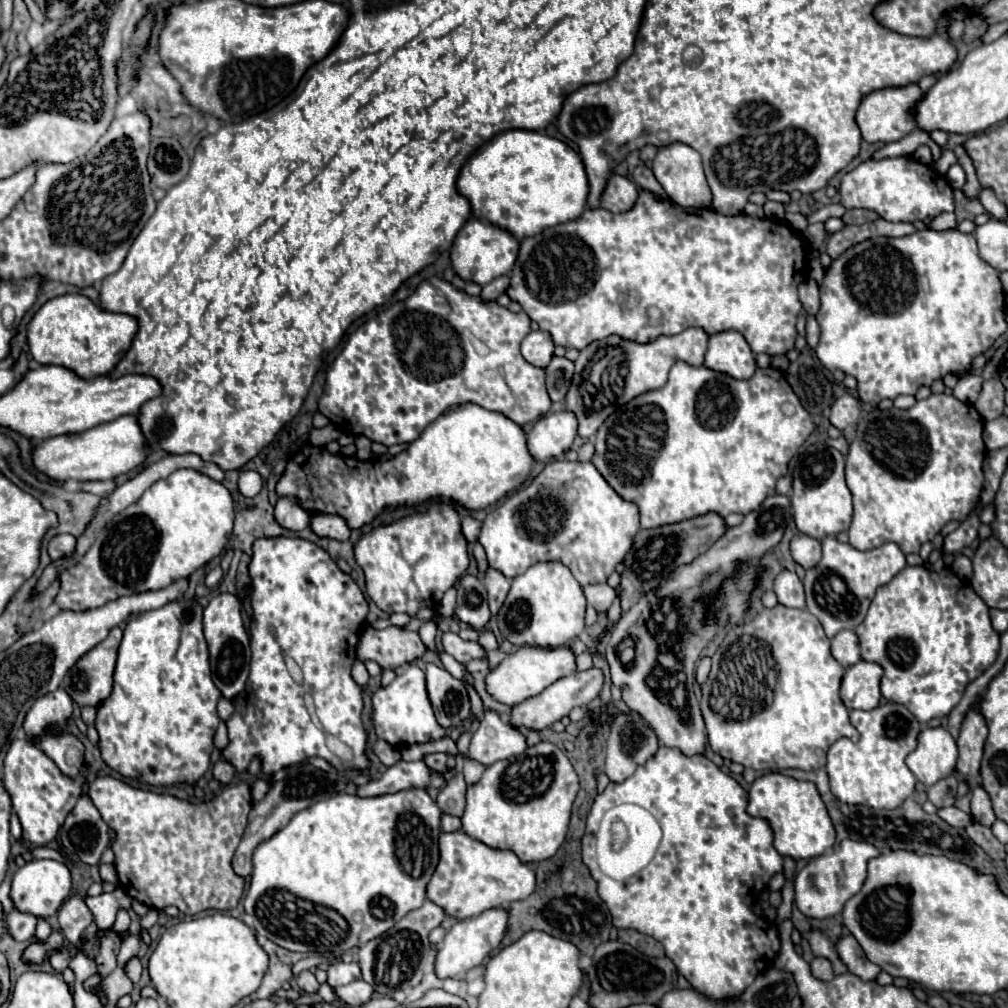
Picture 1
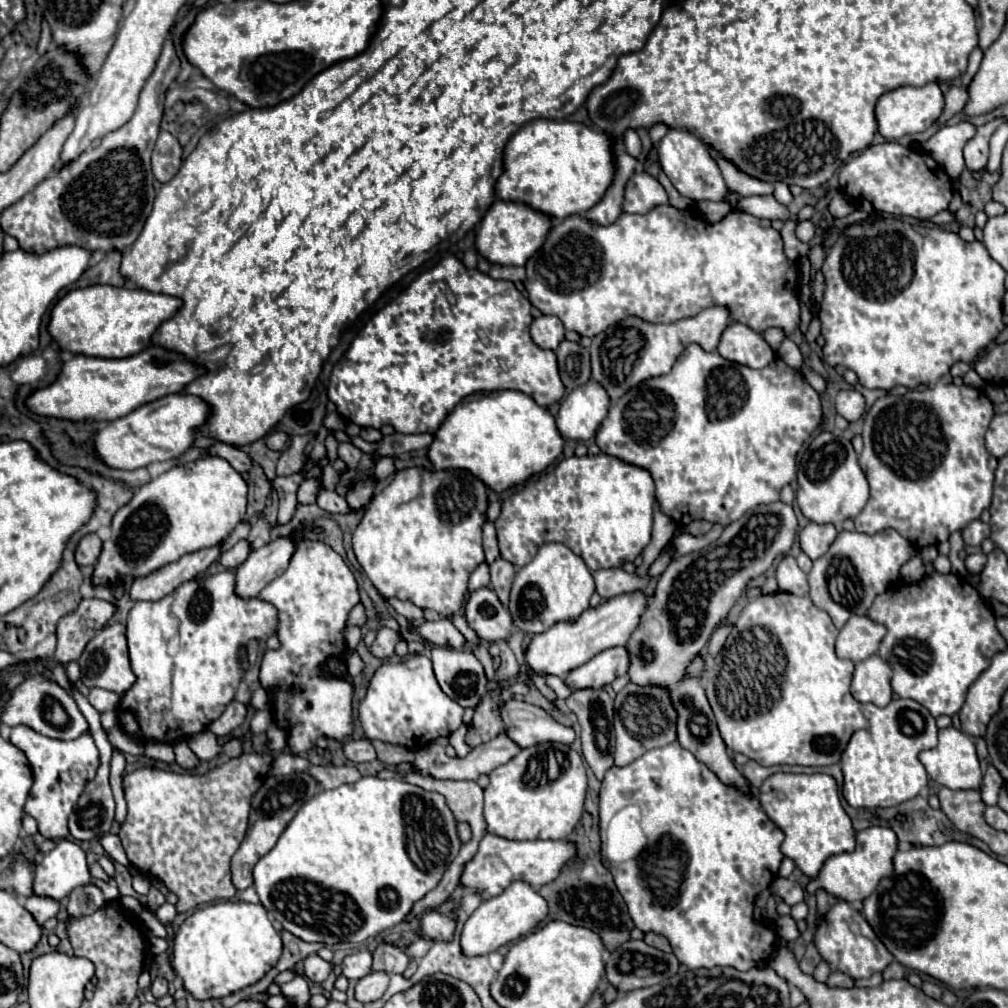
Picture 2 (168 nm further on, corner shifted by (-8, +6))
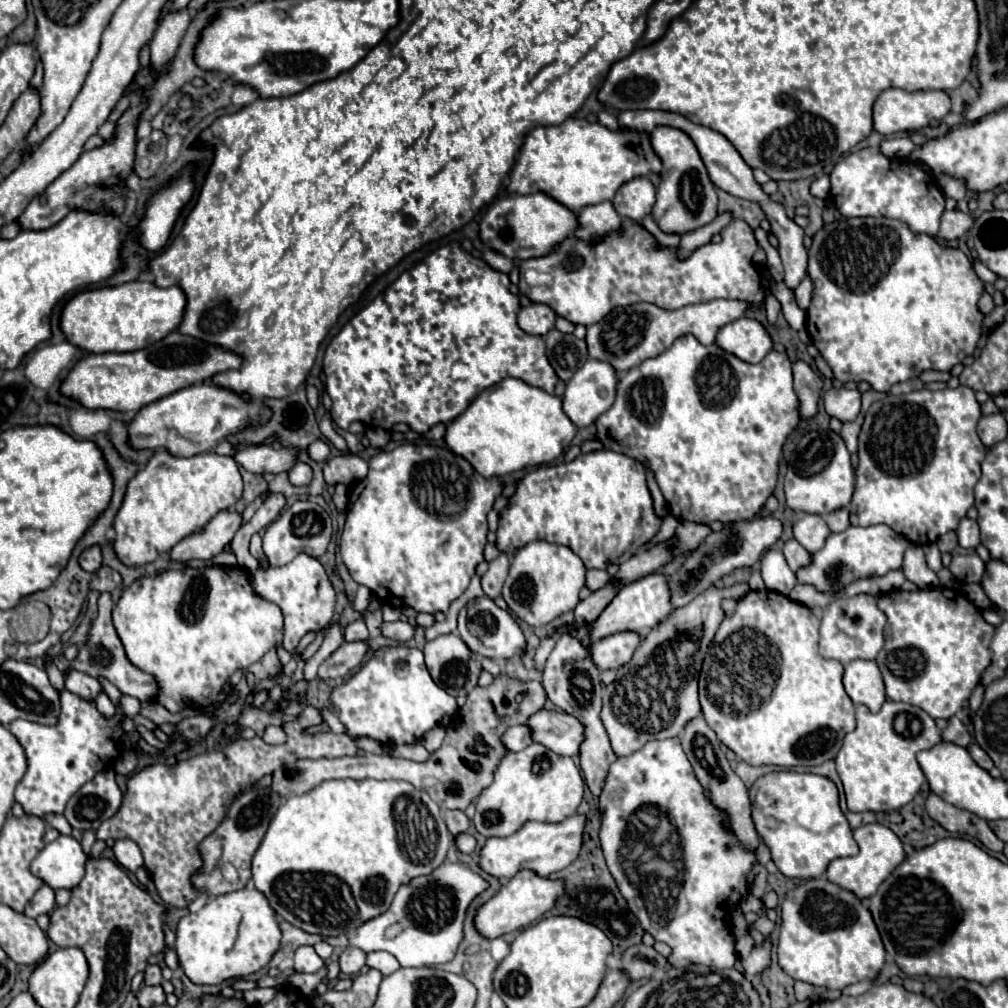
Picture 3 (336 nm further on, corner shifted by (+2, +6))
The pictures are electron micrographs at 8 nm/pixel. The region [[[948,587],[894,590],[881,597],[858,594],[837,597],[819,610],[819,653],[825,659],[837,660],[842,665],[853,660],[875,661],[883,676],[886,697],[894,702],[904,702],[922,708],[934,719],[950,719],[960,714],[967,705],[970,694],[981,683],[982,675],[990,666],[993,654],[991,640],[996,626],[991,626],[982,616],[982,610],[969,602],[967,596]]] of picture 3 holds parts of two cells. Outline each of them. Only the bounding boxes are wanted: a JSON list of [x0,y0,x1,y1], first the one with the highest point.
[[875,586,997,719],[819,594,887,665]]

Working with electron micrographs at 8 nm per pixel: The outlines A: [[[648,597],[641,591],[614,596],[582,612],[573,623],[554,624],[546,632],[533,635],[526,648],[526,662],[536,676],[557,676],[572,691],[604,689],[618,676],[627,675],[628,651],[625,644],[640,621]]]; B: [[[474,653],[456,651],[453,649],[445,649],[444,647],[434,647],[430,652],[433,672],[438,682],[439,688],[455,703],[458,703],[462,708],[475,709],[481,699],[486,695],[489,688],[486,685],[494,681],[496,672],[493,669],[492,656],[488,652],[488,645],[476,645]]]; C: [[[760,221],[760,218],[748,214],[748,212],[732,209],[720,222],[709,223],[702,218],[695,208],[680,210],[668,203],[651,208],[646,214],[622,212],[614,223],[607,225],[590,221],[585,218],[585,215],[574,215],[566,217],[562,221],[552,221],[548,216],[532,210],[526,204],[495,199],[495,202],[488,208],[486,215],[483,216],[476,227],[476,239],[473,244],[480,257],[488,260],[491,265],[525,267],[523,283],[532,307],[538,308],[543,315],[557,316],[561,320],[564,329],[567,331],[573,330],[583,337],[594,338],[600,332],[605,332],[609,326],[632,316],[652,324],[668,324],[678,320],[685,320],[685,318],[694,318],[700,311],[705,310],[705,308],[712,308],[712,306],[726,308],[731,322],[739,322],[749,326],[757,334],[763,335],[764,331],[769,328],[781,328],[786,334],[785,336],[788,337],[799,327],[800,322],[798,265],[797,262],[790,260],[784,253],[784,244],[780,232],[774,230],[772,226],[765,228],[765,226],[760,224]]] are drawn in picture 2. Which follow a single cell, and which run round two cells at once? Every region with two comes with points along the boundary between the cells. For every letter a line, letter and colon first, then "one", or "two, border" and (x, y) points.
A: two, border (624, 646), (610, 647), (600, 651), (572, 669), (563, 679)
B: two, border (474, 653), (473, 655), (482, 665), (483, 673), (488, 683)
C: two, border (552, 221), (541, 245), (525, 262), (525, 266)

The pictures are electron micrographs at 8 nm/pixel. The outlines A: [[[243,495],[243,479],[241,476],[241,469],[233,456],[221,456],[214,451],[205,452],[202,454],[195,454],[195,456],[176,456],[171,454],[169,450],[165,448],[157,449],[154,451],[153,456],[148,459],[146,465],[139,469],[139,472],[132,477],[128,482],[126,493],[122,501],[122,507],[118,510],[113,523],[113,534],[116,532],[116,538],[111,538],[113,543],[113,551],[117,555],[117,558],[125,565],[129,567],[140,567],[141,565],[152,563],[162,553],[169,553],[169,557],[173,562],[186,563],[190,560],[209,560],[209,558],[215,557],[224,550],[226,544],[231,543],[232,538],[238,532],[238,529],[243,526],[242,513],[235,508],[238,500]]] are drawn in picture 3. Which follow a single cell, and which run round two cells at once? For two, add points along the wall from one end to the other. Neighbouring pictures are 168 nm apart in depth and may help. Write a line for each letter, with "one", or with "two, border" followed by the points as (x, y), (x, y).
A: two, border (234, 508), (218, 511), (202, 528), (182, 538), (169, 553)

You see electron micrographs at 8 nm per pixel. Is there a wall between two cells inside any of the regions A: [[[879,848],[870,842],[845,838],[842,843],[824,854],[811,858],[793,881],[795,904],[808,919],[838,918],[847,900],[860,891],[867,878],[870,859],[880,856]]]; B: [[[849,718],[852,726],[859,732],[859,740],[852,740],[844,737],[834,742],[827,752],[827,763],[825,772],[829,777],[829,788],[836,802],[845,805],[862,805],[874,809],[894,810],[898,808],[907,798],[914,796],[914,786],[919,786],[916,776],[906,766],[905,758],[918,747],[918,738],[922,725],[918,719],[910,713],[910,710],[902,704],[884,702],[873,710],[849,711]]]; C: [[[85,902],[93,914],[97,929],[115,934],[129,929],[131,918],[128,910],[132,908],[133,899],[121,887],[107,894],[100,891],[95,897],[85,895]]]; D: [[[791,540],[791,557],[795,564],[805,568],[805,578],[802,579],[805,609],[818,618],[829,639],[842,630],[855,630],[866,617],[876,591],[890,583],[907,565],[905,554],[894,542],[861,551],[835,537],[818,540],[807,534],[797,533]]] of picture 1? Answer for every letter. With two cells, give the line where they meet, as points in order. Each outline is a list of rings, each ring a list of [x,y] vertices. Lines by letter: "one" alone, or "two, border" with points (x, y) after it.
A: one
B: one
C: two, border (127, 911), (121, 907), (118, 910), (115, 914), (111, 930)
D: two, border (821, 540), (820, 559), (815, 565), (805, 569)

